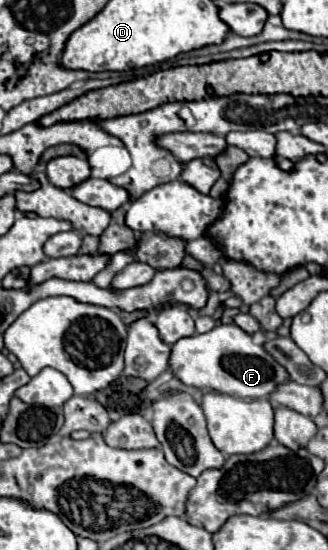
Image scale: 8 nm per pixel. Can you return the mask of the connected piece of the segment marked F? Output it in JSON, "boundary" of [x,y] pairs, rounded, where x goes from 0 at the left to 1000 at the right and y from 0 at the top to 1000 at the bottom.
{"boundary":[[[665,589],[640,604],[567,611],[530,622],[518,673],[567,702],[659,709],[726,724],[811,724],[848,698],[878,691],[878,676],[720,589]]]}

